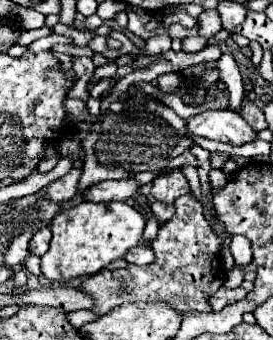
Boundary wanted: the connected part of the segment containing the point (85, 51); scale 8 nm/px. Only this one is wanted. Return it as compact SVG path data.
M55 45L53 49L55 49L55 51L57 52L61 52L69 56L78 56L78 57L86 56L91 58L92 55L94 54L94 51L88 47L79 47L79 46L72 46L72 45L69 46Z

